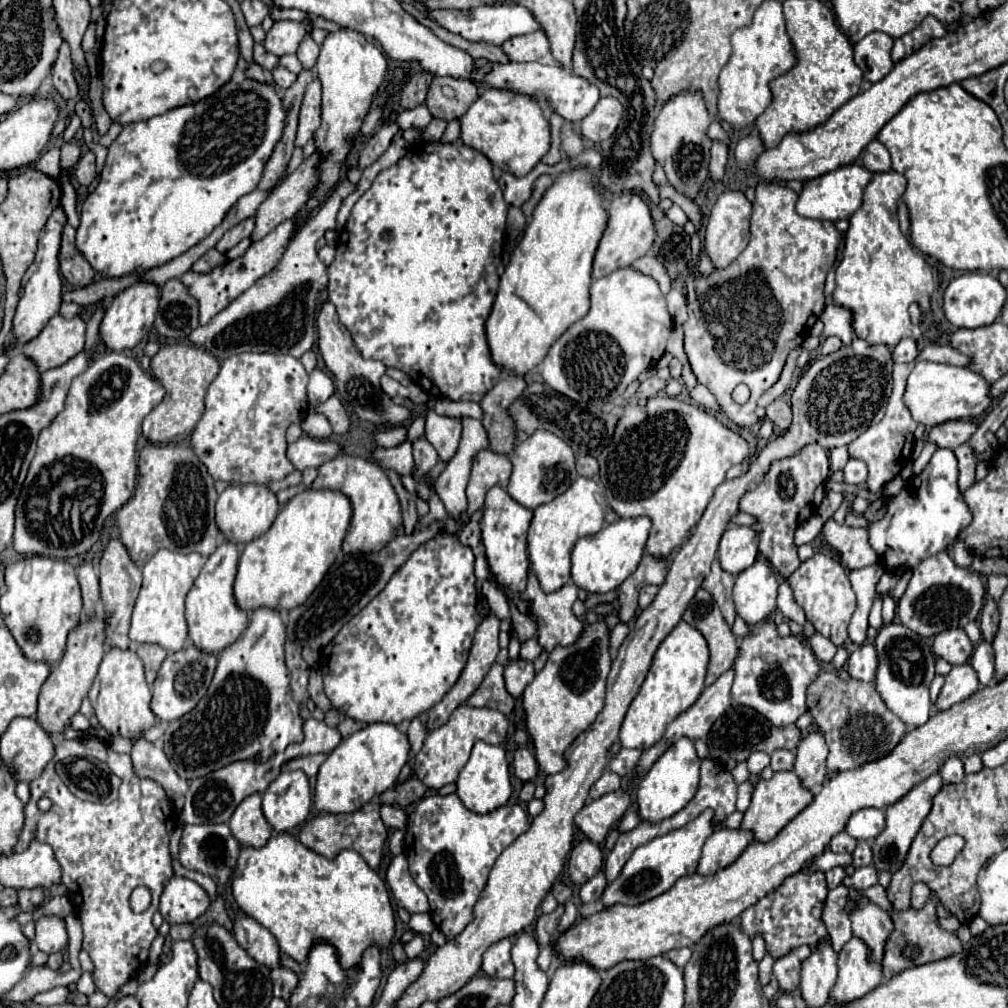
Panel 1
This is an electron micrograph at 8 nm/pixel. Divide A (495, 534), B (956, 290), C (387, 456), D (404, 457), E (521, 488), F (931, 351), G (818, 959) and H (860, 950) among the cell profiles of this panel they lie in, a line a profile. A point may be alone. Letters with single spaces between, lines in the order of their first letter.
A
B
C D
E
F
G
H

